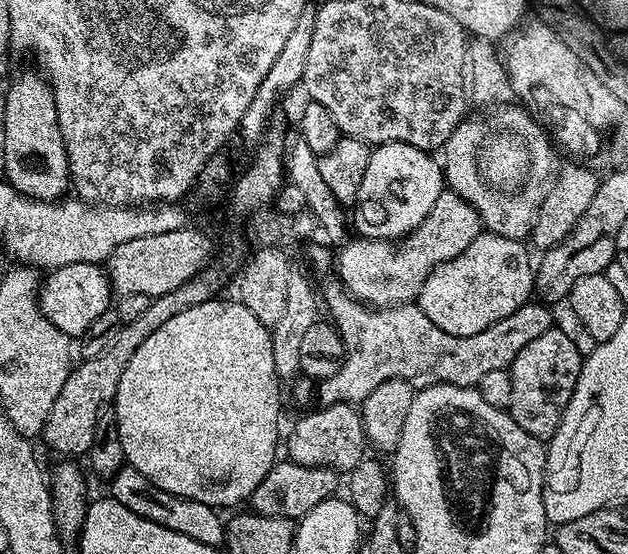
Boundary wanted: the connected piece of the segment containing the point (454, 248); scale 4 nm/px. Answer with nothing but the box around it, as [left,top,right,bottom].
[336,189,483,309]

